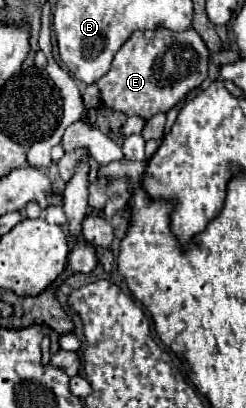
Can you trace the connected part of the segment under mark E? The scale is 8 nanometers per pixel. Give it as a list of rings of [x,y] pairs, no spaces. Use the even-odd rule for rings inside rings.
[[[157,27],[151,31],[135,31],[121,45],[111,61],[111,69],[97,81],[103,103],[125,115],[149,119],[157,113],[167,113],[189,91],[199,87],[207,77],[209,51],[195,29],[183,33]]]

